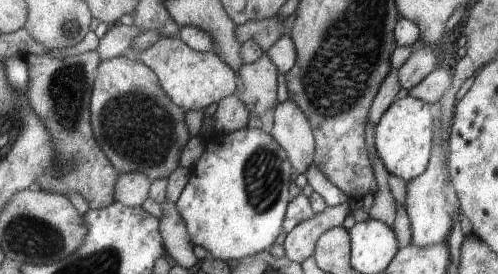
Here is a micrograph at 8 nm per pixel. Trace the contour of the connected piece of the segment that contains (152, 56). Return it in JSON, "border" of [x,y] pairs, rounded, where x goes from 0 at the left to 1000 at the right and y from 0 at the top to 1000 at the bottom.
{"border":[[[357,131],[323,139],[297,182],[263,204],[305,252],[337,350],[373,401],[414,398],[426,372],[474,339],[474,270],[450,219],[442,219],[432,190],[382,175]]]}

